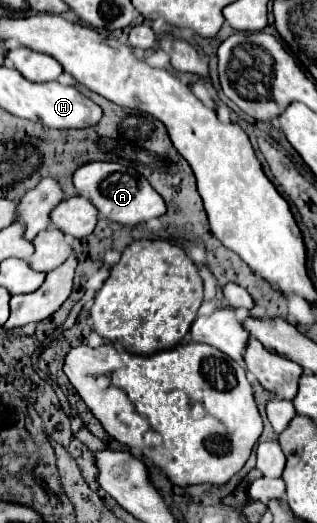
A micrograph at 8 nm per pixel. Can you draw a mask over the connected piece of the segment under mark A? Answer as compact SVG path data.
M116 162L84 164L82 168L74 172L74 186L80 196L86 196L100 210L100 214L124 226L134 226L134 224L146 222L150 218L160 218L162 214L166 214L166 202L150 186L150 182L144 180L144 176L138 174L134 168L128 168Z

